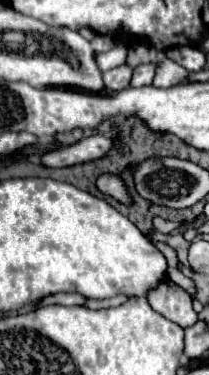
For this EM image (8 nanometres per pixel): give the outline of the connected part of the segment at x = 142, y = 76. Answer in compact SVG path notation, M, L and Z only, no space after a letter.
M146 63L146 65L138 65L134 69L134 77L132 77L132 87L144 87L144 85L150 85L152 79L154 79L154 73L156 73L156 65L154 63Z

